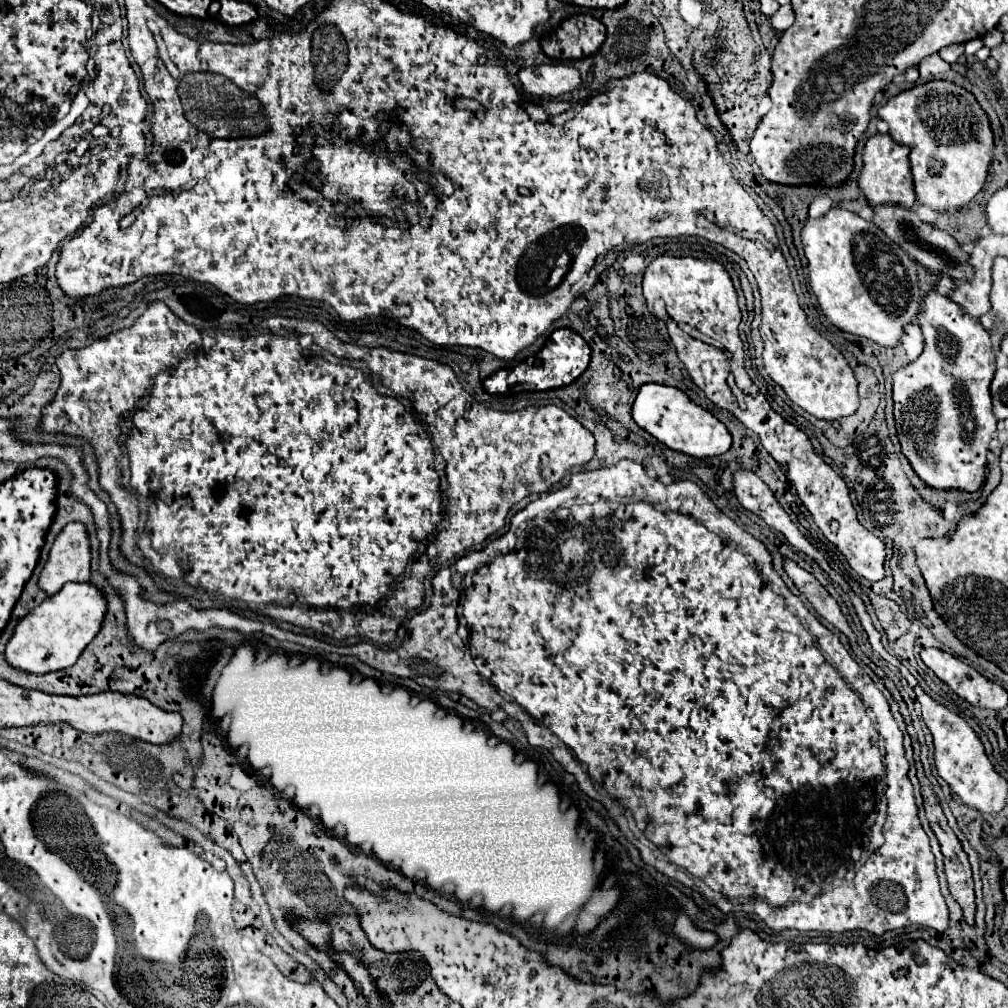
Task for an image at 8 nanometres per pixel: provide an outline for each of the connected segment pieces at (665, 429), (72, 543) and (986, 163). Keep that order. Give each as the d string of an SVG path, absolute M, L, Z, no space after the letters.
M660 383L642 385L632 407L632 419L650 435L654 435L658 441L662 441L666 447L698 459L720 457L732 447L732 435L726 429L726 425L720 423L706 409L692 403L686 397L686 393L676 387L668 387Z
M68 523L50 549L48 561L40 573L38 587L50 597L64 583L86 583L90 579L90 543L84 525Z
M944 79L928 81L888 99L878 115L888 123L892 139L910 147L916 203L936 211L956 211L976 197L994 159L994 133L970 91Z

